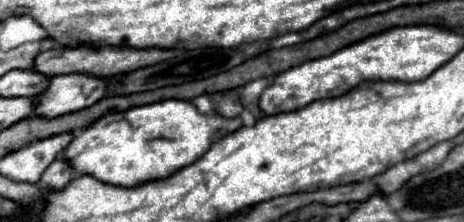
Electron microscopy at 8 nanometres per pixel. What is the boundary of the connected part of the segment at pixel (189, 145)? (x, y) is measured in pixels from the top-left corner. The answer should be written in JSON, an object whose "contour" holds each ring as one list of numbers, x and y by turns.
{"contour":[[164,100,156,104,146,104,146,106,136,106,130,110,112,112,102,118,98,118,92,126,80,132,68,148,64,150,64,158,72,164,72,168,78,174,92,174,94,178,106,182,106,184,116,184,116,186,138,186,144,182,168,178,176,170,196,162,214,142,214,138,220,138,224,134,230,134,242,126,240,118,224,118,220,114,200,114,196,106,190,100]]}

